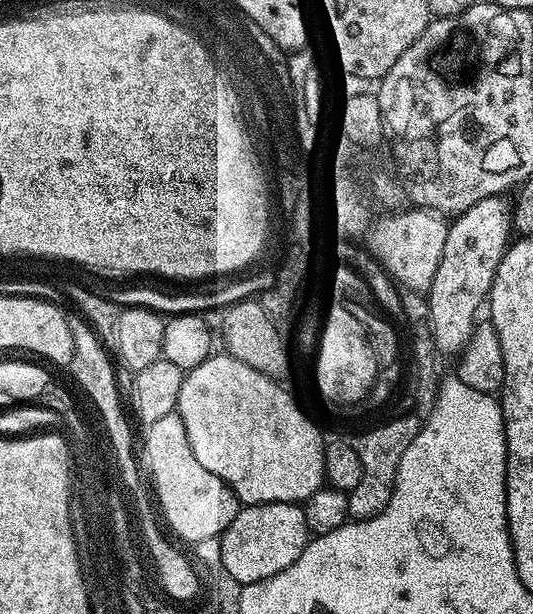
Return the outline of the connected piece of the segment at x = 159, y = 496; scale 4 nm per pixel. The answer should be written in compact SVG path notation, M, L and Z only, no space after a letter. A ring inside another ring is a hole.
M179 415L158 418L158 422L147 425L145 432L148 433L144 436L142 460L147 475L152 475L151 490L158 512L160 506L159 515L163 523L168 528L172 527L173 537L181 536L192 544L200 544L203 540L215 541L220 533L228 529L230 522L234 522L236 513L242 507L240 501L222 478L210 474L210 470L206 470L206 466L194 458Z

